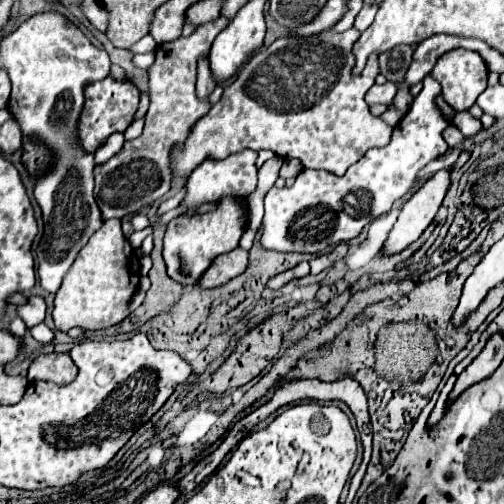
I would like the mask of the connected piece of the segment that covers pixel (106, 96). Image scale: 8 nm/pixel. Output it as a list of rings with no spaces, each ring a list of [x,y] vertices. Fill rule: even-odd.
[[[108,76],[104,82],[96,82],[88,86],[86,102],[84,102],[84,114],[80,116],[80,140],[88,150],[96,150],[112,132],[124,132],[136,112],[138,106],[138,88],[132,82],[118,82],[112,76]]]

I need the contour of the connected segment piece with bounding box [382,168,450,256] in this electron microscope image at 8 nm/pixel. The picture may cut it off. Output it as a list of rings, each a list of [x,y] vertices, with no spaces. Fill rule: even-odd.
[[[450,168],[438,170],[430,180],[426,180],[420,190],[404,204],[388,240],[382,246],[384,256],[394,256],[406,250],[422,232],[430,226],[442,198],[450,186]]]

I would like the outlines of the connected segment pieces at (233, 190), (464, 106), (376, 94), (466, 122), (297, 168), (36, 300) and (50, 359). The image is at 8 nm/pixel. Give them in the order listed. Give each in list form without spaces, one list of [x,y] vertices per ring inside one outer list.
[[[242,150],[240,154],[228,156],[224,160],[206,158],[202,164],[198,164],[192,170],[192,174],[188,176],[186,196],[180,202],[180,208],[184,208],[184,214],[194,216],[198,206],[202,206],[202,204],[218,202],[220,198],[226,198],[226,196],[246,196],[246,194],[254,192],[254,188],[256,188],[256,158],[258,158],[258,152]]]
[[[454,48],[444,52],[432,72],[442,86],[444,100],[456,110],[468,110],[486,88],[488,66],[478,52]]]
[[[386,82],[386,84],[374,84],[370,90],[368,90],[368,94],[366,94],[366,102],[368,102],[368,106],[372,106],[372,104],[378,104],[378,102],[392,102],[392,98],[396,96],[396,92],[398,92],[398,84],[396,82]]]
[[[458,112],[456,118],[454,118],[454,124],[460,128],[460,132],[462,132],[466,138],[472,138],[472,136],[476,136],[478,132],[484,130],[482,122],[476,120],[476,118],[472,118],[468,112]]]
[[[284,160],[284,166],[282,166],[279,176],[282,176],[284,180],[286,178],[296,178],[302,170],[304,170],[304,166],[298,160]]]
[[[34,296],[28,300],[28,304],[18,308],[18,316],[28,324],[28,328],[44,322],[46,316],[46,300],[40,296]]]
[[[40,354],[30,370],[28,370],[28,380],[44,380],[44,382],[54,382],[58,386],[70,384],[78,374],[78,366],[72,362],[70,354]]]

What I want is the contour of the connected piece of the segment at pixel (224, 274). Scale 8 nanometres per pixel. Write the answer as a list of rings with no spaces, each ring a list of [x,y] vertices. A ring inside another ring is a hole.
[[[236,248],[224,256],[212,260],[210,268],[200,276],[196,288],[216,288],[232,280],[234,276],[242,274],[248,266],[248,252]]]

